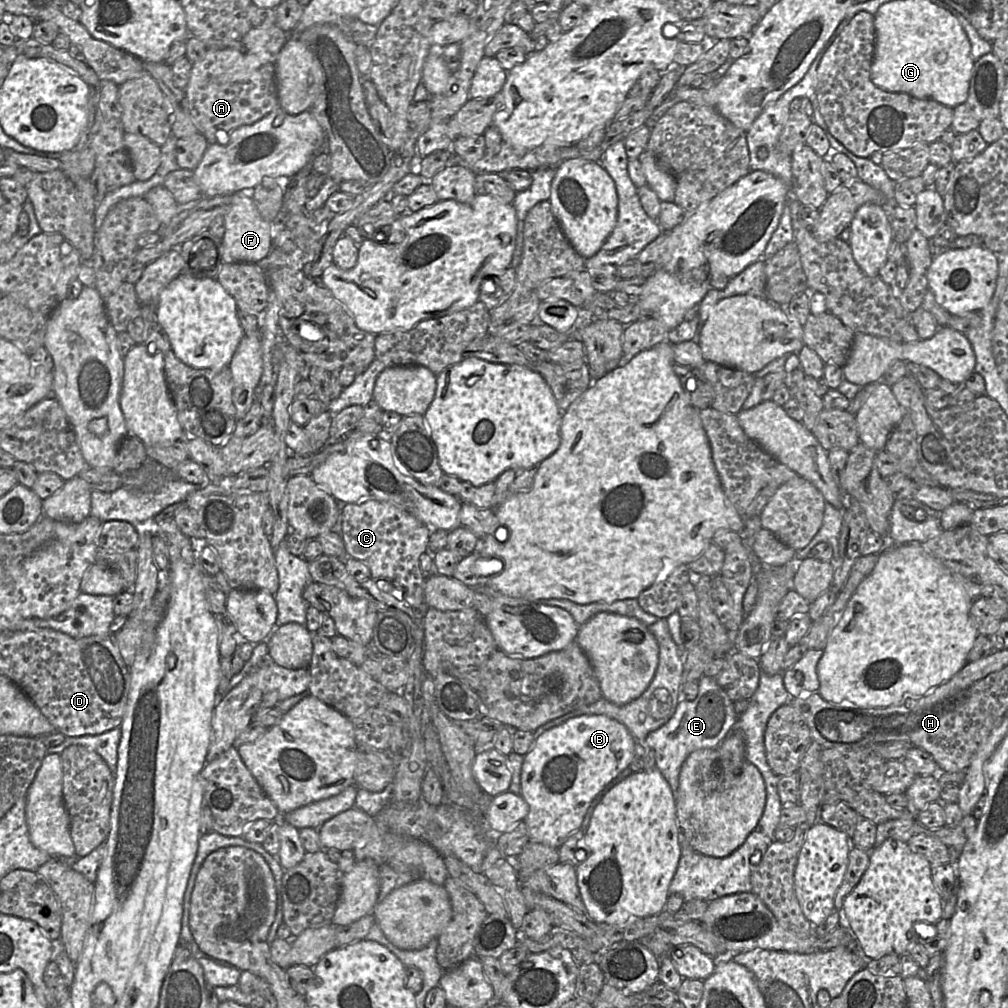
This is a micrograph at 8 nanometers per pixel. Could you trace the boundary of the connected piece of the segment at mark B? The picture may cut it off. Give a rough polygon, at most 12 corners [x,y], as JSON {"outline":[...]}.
{"outline":[[571,718],[524,755],[530,841],[559,849],[636,739]]}

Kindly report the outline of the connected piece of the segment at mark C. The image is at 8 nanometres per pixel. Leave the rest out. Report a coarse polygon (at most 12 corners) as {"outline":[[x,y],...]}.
{"outline":[[342,504],[347,556],[422,614],[431,530],[400,507]]}

